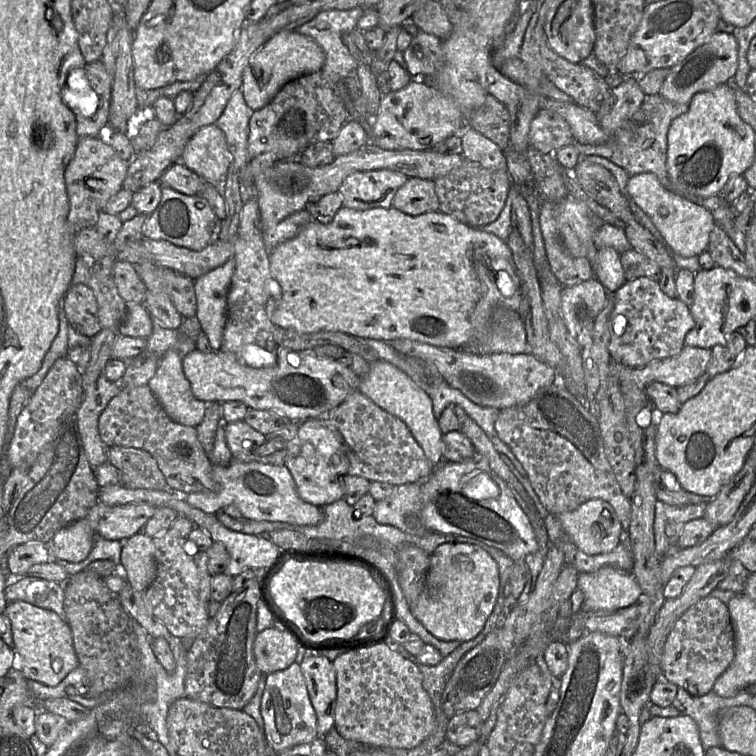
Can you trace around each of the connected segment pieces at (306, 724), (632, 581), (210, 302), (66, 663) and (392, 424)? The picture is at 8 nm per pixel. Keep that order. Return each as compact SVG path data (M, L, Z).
M296 662L285 670L266 675L260 710L264 721L264 735L269 747L274 752L312 742L319 736L317 716L308 694L300 664Z
M603 567L578 575L577 589L582 592L582 609L589 612L615 611L635 604L642 590L632 572Z
M235 260L211 270L195 280L196 317L214 351L221 350L227 319L227 294L235 271Z
M14 601L7 604L6 615L11 624L13 651L16 655L14 669L19 670L27 680L56 686L79 666L71 628L55 612L24 601Z
M359 390L353 391L340 405L314 419L333 428L341 436L350 462L348 474L351 476L400 486L416 483L431 475L435 469L406 424Z

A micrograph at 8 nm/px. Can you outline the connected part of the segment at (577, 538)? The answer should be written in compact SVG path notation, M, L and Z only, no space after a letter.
M592 499L570 512L557 516L564 533L573 544L587 555L605 554L613 550L624 538L623 527L609 503Z

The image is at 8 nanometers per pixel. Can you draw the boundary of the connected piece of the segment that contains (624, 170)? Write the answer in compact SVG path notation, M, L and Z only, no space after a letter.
M660 94L645 95L639 109L634 113L630 120L625 122L613 135L612 140L602 145L580 144L576 141L574 145L582 155L582 160L601 165L607 169L616 179L620 192L628 199L629 207L635 220L649 230L650 233L662 244L665 241L655 227L651 219L641 208L629 197L626 189L628 179L632 175L641 173L653 173L657 176L661 185L669 191L673 191L673 185L669 179L666 160L667 160L667 134L671 122L688 110L688 104L674 103L666 100Z

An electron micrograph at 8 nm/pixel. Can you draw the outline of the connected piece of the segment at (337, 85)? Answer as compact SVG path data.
M355 7L347 10L325 10L319 12L310 21L296 29L300 34L313 39L322 48L326 58L321 71L334 92L338 94L343 101L345 100L346 107L356 116L359 113L355 110L355 101L361 96L361 84L355 72L359 63L344 44L342 36L357 28L358 21L364 13L365 9L363 7Z

